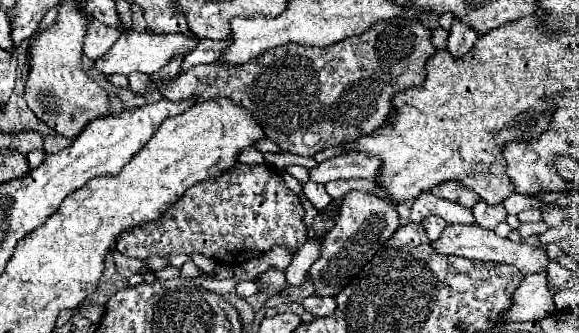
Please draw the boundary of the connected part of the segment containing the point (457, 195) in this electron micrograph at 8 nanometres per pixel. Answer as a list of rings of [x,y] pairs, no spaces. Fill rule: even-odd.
[[[448,180],[444,184],[438,184],[430,192],[434,196],[438,196],[438,198],[444,198],[444,200],[450,200],[450,202],[458,202],[458,204],[462,204],[466,208],[472,208],[480,200],[480,196],[474,190],[466,188],[458,180]]]

